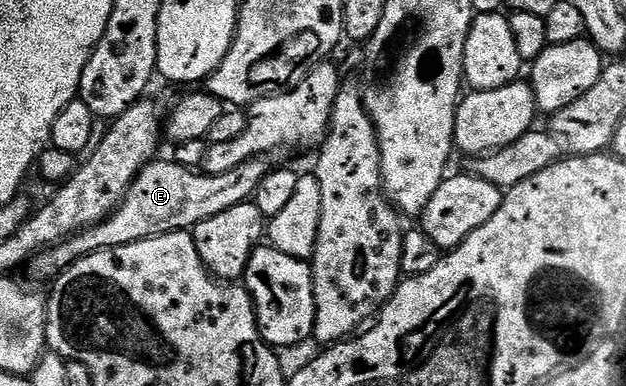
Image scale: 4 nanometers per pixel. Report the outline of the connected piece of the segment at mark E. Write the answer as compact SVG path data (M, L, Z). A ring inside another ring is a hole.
M252 157L247 163L239 163L235 171L223 171L223 175L184 169L173 159L161 160L154 159L143 167L143 171L131 183L125 200L111 216L92 229L76 233L60 245L54 245L44 253L37 254L27 266L28 272L33 272L37 277L53 279L62 269L69 268L79 259L100 249L192 230L193 226L203 223L203 219L211 219L211 215L219 215L219 211L228 211L230 207L250 200L267 172L267 165L264 165L266 162L260 157Z

